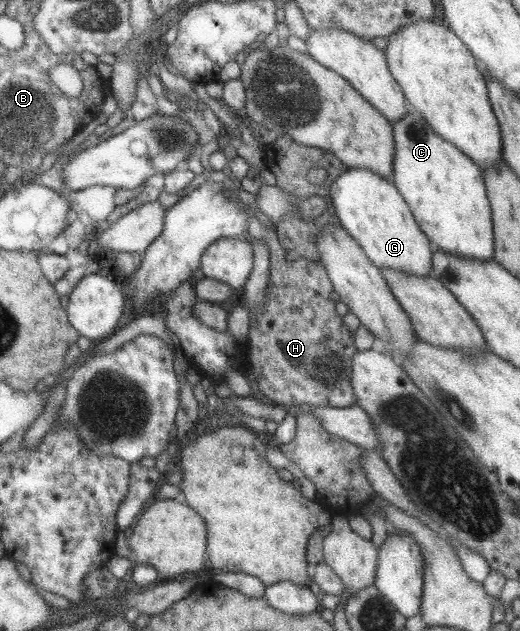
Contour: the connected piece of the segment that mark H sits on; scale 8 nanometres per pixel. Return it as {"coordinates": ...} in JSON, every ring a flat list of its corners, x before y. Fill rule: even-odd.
{"coordinates":[[249,216,249,220,246,220,246,232,255,240,262,240,267,247,269,253,269,268,268,279,264,290,264,301,260,311,256,311,256,306,251,303,247,303,248,314,248,332,247,332,247,362,249,363,251,374,253,374,253,382,259,390,259,395,265,396,274,404,278,404,289,409,299,407,301,404,307,404,307,406,329,406,331,408,347,408,347,406,355,405,354,396,351,390,351,383,349,382,350,364,353,353,357,351,355,345,353,345,353,332,347,331,345,325,342,323,342,317,337,315,334,311,333,301,327,299,328,294,332,291,332,286,329,282,329,277,325,272,325,269,319,262,310,261,305,257,301,257,297,261,288,261,286,259,286,251,277,241,276,234,266,228,255,216]]}

